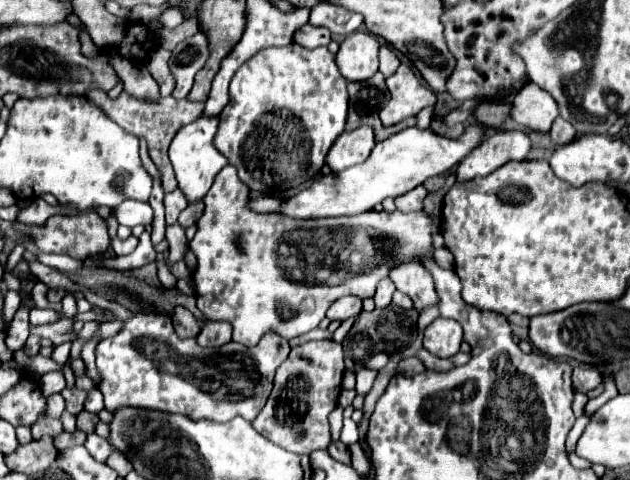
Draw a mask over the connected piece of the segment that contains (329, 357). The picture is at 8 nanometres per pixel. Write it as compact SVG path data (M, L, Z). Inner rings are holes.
M309 341L291 349L289 357L275 373L273 391L265 407L253 421L257 433L267 437L271 443L299 455L327 449L331 443L329 413L337 407L343 369L343 349L337 341Z

